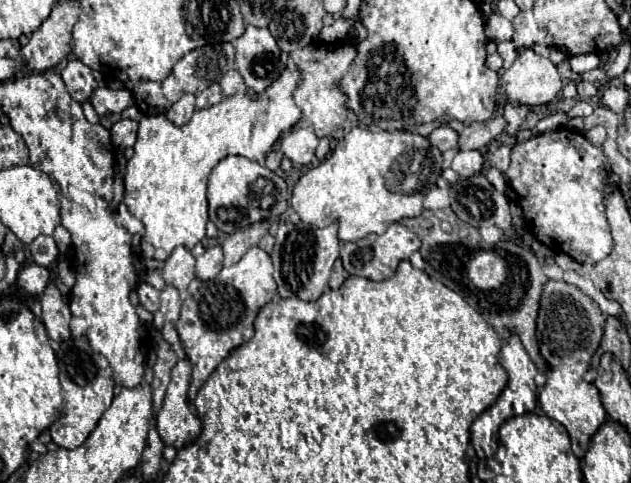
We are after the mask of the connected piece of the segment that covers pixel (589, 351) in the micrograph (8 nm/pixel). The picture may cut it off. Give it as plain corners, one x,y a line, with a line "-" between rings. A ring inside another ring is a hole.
548,281
542,291
540,311
536,321
536,339
542,359
548,365
546,385
540,391
540,407
542,411
560,421
566,427
572,451
576,457
584,457
592,435
606,421
606,409
600,401
600,393
594,383
584,381
584,375
590,367
594,353
600,347
604,335
604,313
598,303
584,295
578,287
568,285
566,281

